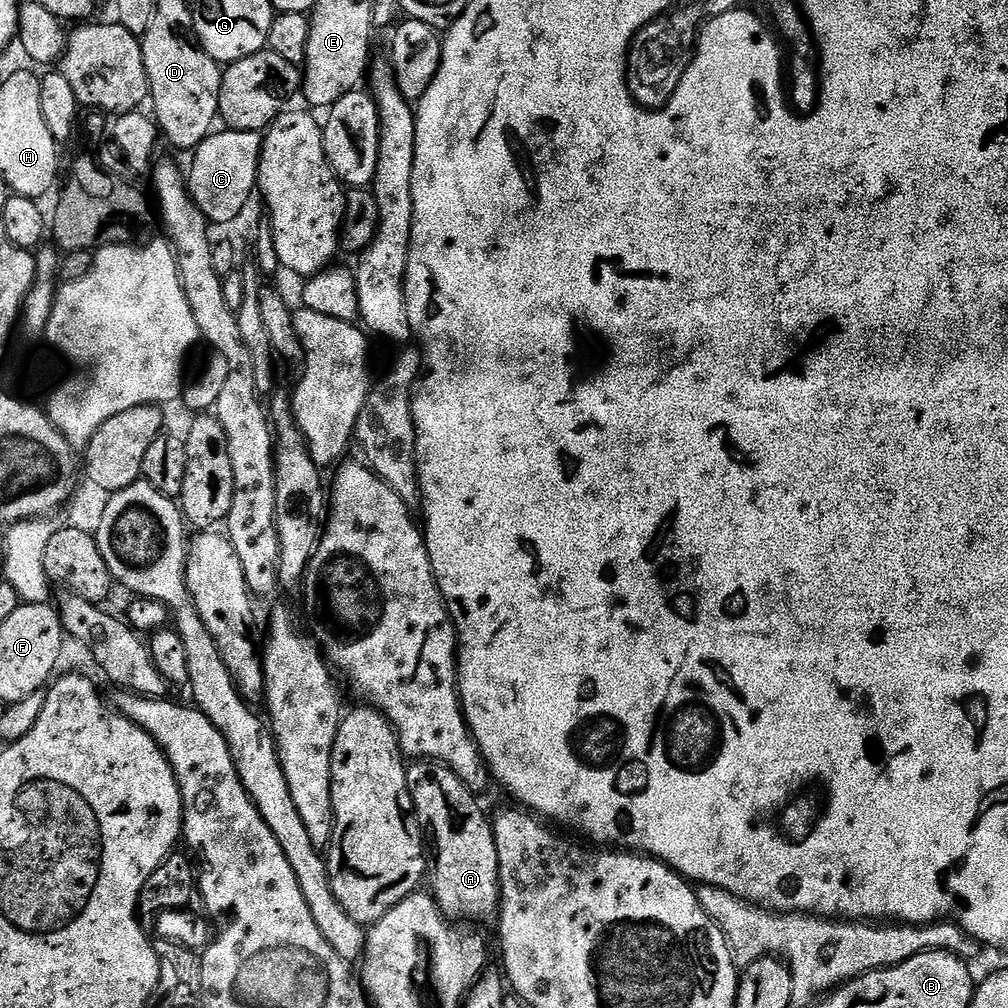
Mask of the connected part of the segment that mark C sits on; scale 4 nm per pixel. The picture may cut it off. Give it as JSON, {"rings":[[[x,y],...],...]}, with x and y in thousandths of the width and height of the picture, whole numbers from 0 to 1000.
{"rings":[[[226,127],[211,130],[202,140],[189,152],[190,168],[186,168],[185,182],[187,192],[194,203],[200,208],[200,212],[206,218],[207,223],[230,222],[242,210],[250,190],[256,187],[256,169],[258,168],[258,150],[262,144],[261,134],[257,131],[245,131],[235,127]]]}

